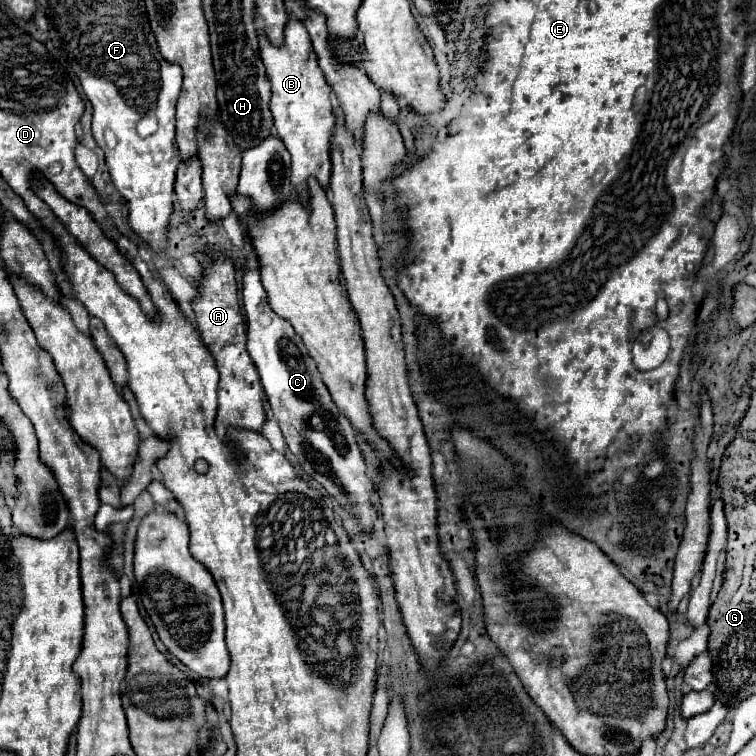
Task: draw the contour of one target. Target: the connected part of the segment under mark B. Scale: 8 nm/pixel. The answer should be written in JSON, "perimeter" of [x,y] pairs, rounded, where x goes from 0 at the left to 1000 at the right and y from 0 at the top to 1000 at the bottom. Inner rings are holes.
{"perimeter":[[[382,19],[374,58],[364,61],[356,56],[351,42],[343,42],[345,79],[358,108],[358,151],[369,183],[377,188],[385,204],[385,243],[390,246],[398,265],[406,265],[406,235],[417,233],[430,249],[438,233],[435,188],[443,169],[443,153],[438,140],[438,116],[419,85],[409,45],[393,21]]]}

